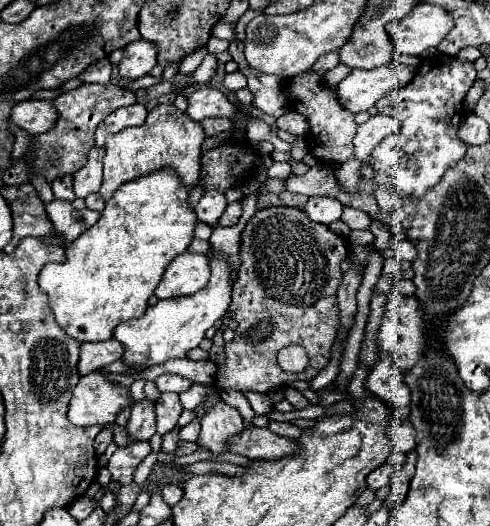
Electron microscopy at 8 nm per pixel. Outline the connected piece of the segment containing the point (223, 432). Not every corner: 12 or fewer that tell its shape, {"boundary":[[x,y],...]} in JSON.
{"boundary":[[226,403],[202,419],[196,445],[228,453],[230,439],[244,431],[242,417]]}

